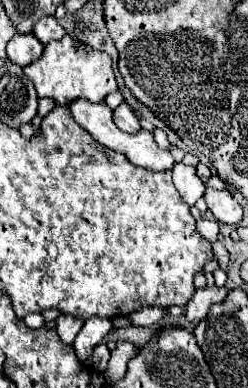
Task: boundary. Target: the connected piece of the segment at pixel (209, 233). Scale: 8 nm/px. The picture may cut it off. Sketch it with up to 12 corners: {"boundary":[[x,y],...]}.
{"boundary":[[197,221],[197,231],[207,241],[217,241],[219,223],[207,221]]}

